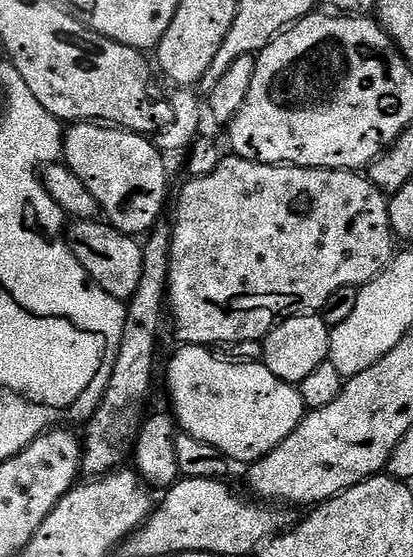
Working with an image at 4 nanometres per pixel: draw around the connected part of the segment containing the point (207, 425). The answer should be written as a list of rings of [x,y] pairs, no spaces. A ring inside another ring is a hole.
[[[182,344],[170,358],[170,367],[166,370],[166,386],[170,389],[172,417],[180,427],[181,433],[196,436],[212,448],[220,448],[231,463],[246,462],[253,464],[272,452],[302,423],[308,411],[300,400],[297,385],[280,380],[268,372],[261,361],[246,362],[217,358],[204,346]]]

